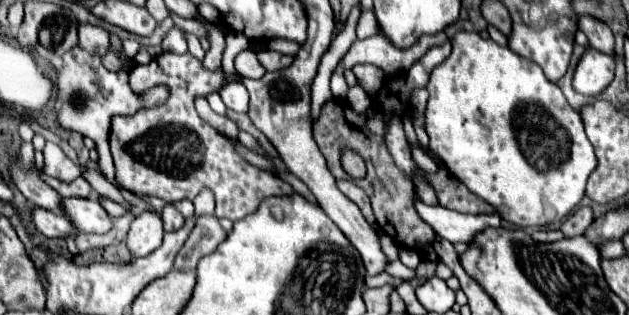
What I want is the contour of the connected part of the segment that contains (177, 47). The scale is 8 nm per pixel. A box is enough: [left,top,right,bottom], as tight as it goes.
[162,27,188,53]

